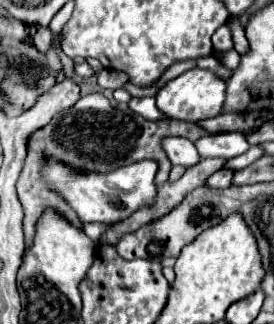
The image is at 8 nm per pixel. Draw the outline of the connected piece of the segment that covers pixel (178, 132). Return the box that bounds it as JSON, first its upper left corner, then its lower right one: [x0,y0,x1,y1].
[16,95,212,249]

